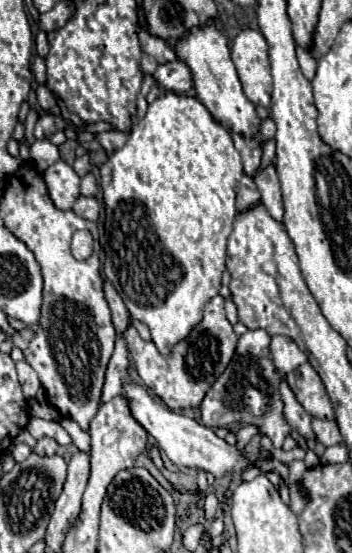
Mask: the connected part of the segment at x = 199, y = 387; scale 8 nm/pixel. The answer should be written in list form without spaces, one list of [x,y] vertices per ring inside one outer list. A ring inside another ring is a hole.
[[[217,295],[205,305],[203,321],[189,333],[187,339],[179,341],[167,357],[159,353],[159,349],[153,345],[153,341],[143,341],[139,337],[139,333],[135,331],[135,327],[129,327],[125,331],[125,341],[127,341],[131,359],[135,361],[137,373],[143,379],[143,383],[155,395],[159,395],[167,403],[169,409],[183,411],[183,409],[197,409],[201,405],[209,387],[217,381],[217,377],[229,365],[229,361],[235,353],[237,335],[225,317],[223,297]]]

